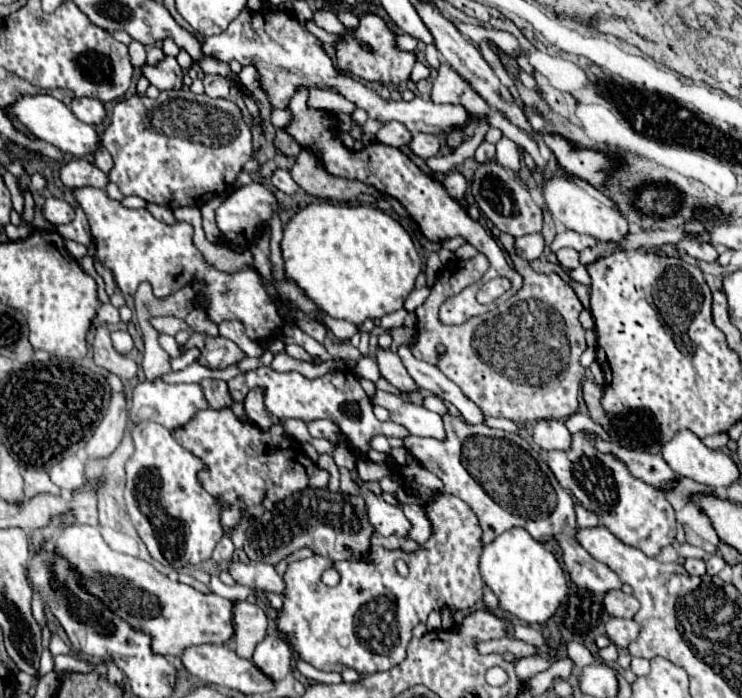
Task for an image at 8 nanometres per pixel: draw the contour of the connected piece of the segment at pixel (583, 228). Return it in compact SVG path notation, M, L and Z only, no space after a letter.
M553 176L543 188L543 198L553 218L569 230L589 234L597 240L621 240L627 234L627 222L617 212L617 208L605 202L603 198L595 196L591 190L583 188L583 184L577 184L569 176Z

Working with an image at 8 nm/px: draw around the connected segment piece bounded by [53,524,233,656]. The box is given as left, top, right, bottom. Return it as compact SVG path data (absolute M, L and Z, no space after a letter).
M75 524L65 528L55 540L53 552L65 558L77 574L81 574L81 588L97 596L103 606L113 610L119 618L125 618L133 630L145 630L151 634L153 654L182 656L183 650L195 644L225 644L231 634L231 608L233 602L217 594L201 594L181 582L171 582L157 572L149 562L119 554L107 546L97 528L87 524Z

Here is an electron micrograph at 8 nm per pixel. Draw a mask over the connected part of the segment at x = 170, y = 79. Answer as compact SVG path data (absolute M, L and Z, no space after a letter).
M167 56L157 66L143 66L141 72L159 90L181 90L183 88L183 70L177 64L177 60L171 56Z

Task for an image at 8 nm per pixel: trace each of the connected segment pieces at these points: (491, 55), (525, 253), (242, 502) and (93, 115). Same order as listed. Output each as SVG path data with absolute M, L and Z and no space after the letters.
M486 39L482 40L479 43L479 49L480 49L481 55L490 66L492 67L496 66L497 68L504 68L499 59L499 56L496 54L494 49L490 47L488 40Z
M527 234L521 238L515 238L515 252L525 260L535 260L543 256L543 236L541 234Z
M229 408L201 410L187 426L173 430L173 436L181 446L197 454L207 464L207 470L199 472L199 480L223 506L221 524L225 530L237 524L243 506L249 518L257 518L265 510L271 510L277 500L283 500L307 486L325 488L329 480L329 474L317 468L305 456L301 446L283 434L281 426L261 430L253 422L241 422Z
M75 98L71 110L85 124L101 124L107 116L105 106L95 98Z

